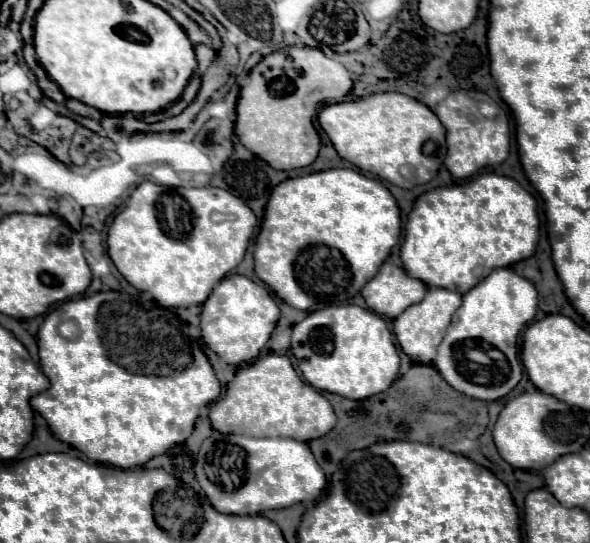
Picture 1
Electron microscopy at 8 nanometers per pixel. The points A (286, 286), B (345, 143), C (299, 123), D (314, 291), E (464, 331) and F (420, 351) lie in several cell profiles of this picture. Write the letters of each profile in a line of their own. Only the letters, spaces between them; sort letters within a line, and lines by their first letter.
A D
B
C
E
F

